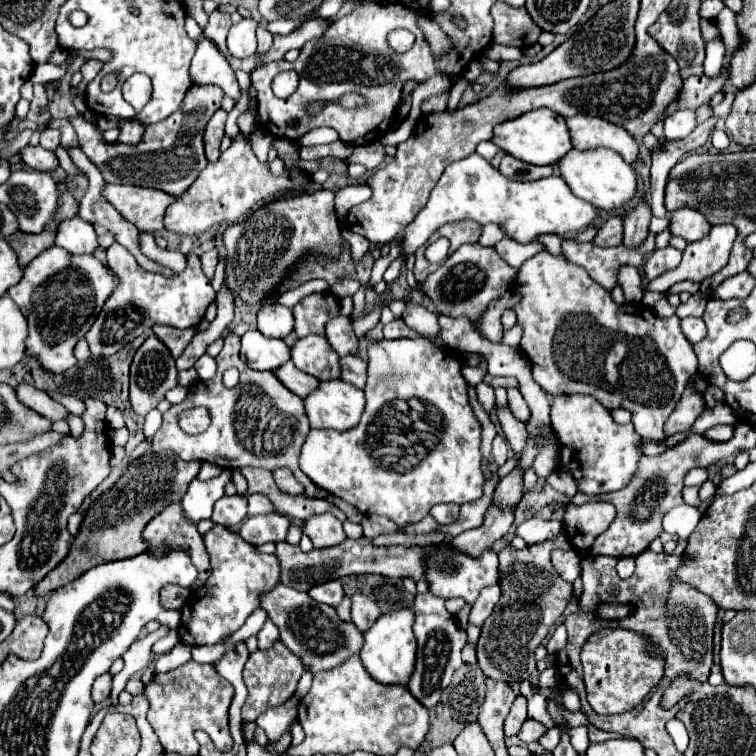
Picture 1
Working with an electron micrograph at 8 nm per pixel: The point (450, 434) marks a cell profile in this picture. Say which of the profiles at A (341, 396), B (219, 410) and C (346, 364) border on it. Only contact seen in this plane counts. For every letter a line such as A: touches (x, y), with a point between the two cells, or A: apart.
A: touches (349, 428)
B: touches (306, 474)
C: touches (365, 376)

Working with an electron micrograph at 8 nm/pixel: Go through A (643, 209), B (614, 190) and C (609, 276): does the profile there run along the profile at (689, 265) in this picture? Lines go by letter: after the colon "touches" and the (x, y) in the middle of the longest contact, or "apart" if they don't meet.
A: apart
B: apart
C: apart

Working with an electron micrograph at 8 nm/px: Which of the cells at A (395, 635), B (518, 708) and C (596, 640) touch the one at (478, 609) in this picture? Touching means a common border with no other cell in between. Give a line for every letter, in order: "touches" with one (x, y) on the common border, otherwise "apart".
A: apart
B: apart
C: apart

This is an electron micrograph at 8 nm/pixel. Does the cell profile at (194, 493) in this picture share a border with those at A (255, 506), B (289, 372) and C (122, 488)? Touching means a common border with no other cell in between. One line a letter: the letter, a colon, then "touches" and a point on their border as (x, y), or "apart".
A: apart
B: apart
C: touches (187, 488)

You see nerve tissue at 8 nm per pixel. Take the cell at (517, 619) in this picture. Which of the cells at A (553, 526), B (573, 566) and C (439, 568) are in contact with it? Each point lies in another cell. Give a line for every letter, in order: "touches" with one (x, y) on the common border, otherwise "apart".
A: touches (545, 540)
B: touches (554, 567)
C: touches (497, 569)

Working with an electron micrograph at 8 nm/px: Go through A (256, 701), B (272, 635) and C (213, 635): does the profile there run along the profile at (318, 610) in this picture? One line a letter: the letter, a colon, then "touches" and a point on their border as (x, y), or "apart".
A: touches (293, 652)
B: touches (276, 626)
C: touches (264, 591)

